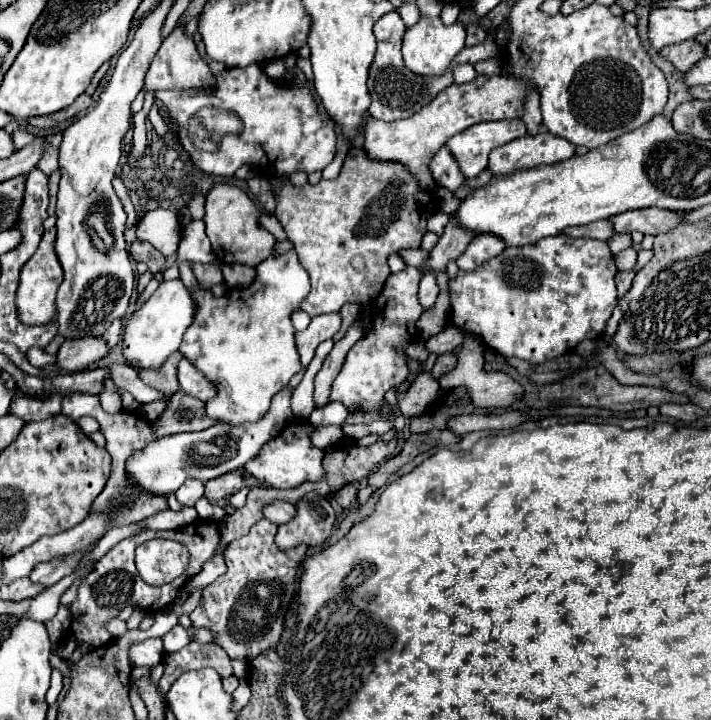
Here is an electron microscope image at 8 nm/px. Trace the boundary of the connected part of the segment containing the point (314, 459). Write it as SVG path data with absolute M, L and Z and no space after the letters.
M294 420L278 438L270 440L266 446L262 446L258 456L254 456L250 462L246 462L246 470L262 486L280 488L280 490L292 490L304 482L320 482L324 478L324 468L322 468L324 452L310 442L308 434L310 434L310 428L306 426L306 422Z

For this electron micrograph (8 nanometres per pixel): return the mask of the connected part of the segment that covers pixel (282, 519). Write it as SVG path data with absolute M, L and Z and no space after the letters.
M272 502L268 506L264 506L264 516L274 522L274 524L286 524L290 522L294 516L296 516L296 504L290 504L290 502Z

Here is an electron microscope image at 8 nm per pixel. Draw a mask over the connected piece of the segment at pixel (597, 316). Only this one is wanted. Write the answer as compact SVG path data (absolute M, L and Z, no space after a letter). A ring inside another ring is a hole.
M558 234L526 246L510 246L478 266L478 270L458 270L456 278L448 282L452 324L462 332L480 336L484 344L498 354L542 364L574 350L582 340L598 338L604 332L606 320L616 306L616 272L614 256L606 242L600 240Z

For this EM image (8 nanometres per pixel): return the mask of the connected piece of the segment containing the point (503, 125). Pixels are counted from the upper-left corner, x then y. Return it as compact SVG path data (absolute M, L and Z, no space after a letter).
M520 118L484 122L452 136L446 146L458 160L466 178L476 178L488 166L490 150L526 136L526 124Z

